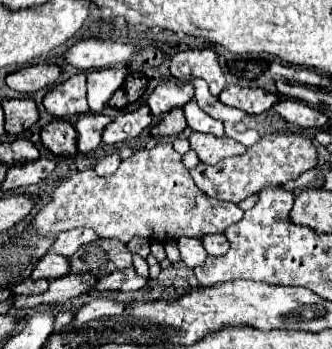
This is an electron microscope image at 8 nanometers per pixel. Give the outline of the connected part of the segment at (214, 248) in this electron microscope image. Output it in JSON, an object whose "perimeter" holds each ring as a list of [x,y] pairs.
{"perimeter":[[[214,233],[214,235],[204,235],[202,243],[208,251],[208,255],[222,255],[228,251],[228,239],[222,233]]]}

